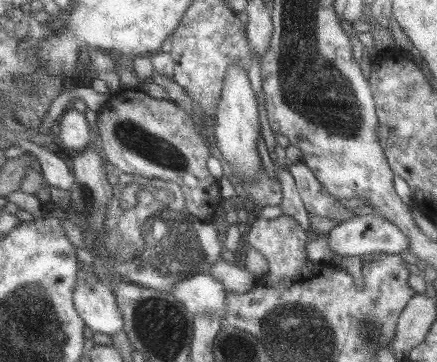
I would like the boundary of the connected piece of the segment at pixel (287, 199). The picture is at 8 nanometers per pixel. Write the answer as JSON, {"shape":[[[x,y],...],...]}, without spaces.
{"shape":[[[274,166],[274,168],[275,177],[277,177],[281,185],[281,203],[279,207],[282,210],[282,214],[293,217],[297,225],[307,232],[307,229],[310,228],[307,211],[299,198],[291,173],[289,170],[278,168],[278,166]]]}

